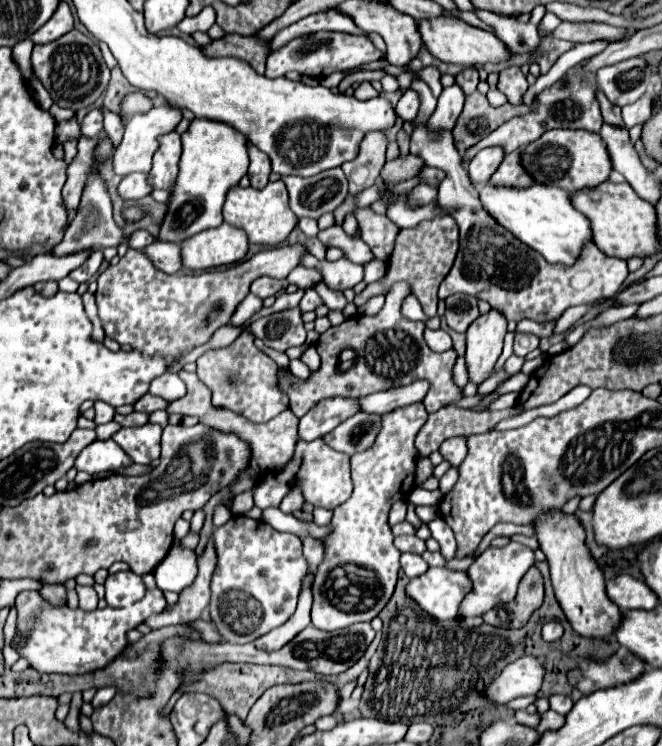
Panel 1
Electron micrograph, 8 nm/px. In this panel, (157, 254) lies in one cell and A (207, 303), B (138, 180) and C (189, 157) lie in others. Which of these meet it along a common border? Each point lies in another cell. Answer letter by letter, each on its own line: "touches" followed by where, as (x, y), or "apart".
A: touches (156, 267)
B: apart
C: touches (169, 241)

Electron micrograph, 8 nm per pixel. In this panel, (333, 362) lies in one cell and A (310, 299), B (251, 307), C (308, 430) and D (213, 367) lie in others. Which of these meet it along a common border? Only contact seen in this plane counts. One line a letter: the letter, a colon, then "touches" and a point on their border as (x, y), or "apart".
A: apart
B: apart
C: touches (326, 399)
D: touches (282, 389)

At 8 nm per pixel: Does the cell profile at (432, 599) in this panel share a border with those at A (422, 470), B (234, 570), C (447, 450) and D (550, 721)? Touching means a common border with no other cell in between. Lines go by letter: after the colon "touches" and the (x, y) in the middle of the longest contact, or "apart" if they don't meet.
A: apart
B: apart
C: apart
D: apart

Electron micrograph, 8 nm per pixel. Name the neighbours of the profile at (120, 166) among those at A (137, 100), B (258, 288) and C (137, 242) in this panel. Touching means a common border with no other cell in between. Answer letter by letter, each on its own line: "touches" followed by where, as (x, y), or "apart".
A: touches (140, 112)
B: apart
C: apart

